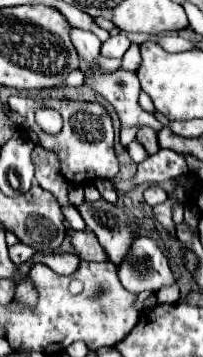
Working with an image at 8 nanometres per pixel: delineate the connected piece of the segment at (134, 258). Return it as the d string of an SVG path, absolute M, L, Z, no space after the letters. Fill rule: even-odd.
M141 235L135 239L117 273L123 287L131 293L159 291L161 287L175 283L169 261L151 235Z

